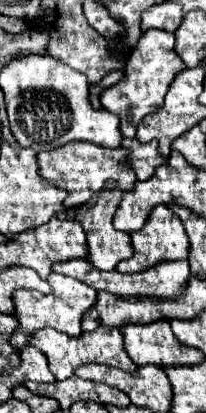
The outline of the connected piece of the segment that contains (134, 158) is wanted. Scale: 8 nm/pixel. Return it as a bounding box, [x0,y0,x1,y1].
[129,139,167,181]

